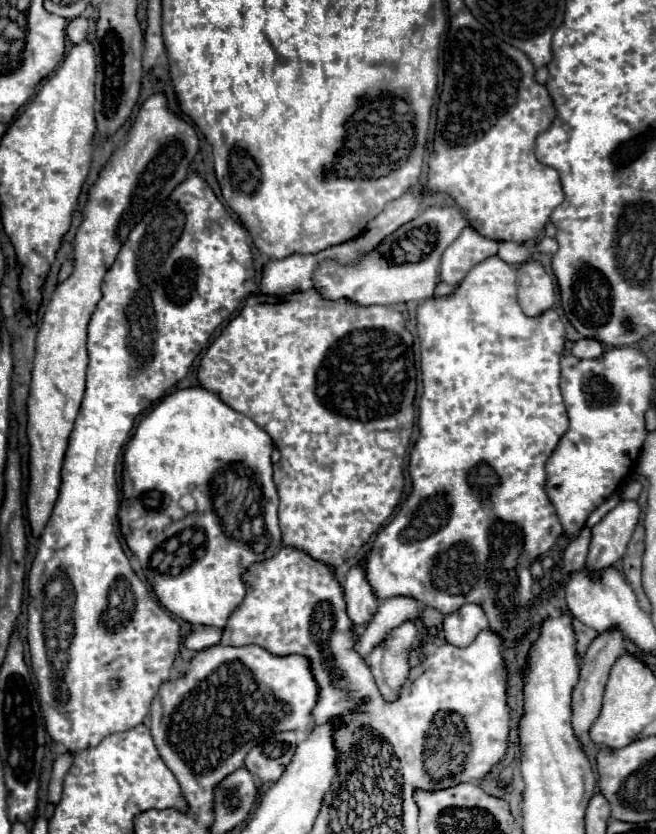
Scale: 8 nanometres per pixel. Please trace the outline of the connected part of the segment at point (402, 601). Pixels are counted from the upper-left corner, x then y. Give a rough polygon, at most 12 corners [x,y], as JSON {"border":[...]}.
{"border":[[397,595],[379,605],[355,651],[365,659],[393,625],[419,621],[421,603]]}

